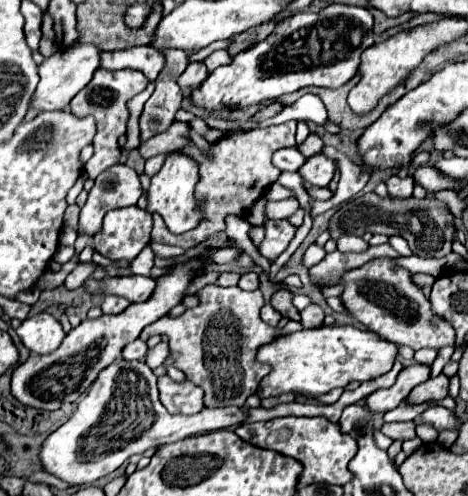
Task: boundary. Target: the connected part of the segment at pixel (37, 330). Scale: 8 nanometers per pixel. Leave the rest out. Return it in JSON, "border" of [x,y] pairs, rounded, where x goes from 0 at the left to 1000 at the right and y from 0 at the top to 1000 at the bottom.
{"border":[[[100,627],[58,639],[45,651],[45,659],[36,663],[36,675],[45,679],[49,696],[62,708],[88,712],[88,716],[113,712],[139,683],[139,667],[135,667],[130,651]]]}

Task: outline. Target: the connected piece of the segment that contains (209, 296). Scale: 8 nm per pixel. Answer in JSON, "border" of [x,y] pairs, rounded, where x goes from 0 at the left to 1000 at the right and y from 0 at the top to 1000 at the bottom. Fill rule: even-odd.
{"border":[[[451,571],[425,587],[425,615],[412,623],[400,623],[382,639],[344,639],[340,647],[323,651],[306,663],[297,681],[314,688],[323,675],[357,675],[365,696],[365,720],[370,736],[387,744],[408,772],[429,780],[438,788],[438,821],[524,821],[524,804],[541,796],[549,784],[549,764],[575,748],[575,740],[558,740],[545,728],[545,712],[553,696],[575,692],[592,679],[592,663],[566,655],[553,639],[558,619],[566,615],[562,591],[549,587],[519,587],[515,579],[472,579],[464,571]]]}

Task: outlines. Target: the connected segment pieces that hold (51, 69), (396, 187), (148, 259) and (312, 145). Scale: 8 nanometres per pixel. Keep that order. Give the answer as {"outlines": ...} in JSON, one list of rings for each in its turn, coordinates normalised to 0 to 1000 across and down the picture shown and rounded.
{"outlines":[[[[165,91],[147,99],[126,99],[118,111],[96,119],[83,131],[83,171],[66,196],[66,220],[79,224],[118,224],[143,220],[152,200],[173,183],[199,155],[199,143],[212,135],[212,99],[199,91]]],[[[840,353],[840,357],[827,361],[827,381],[831,381],[835,397],[870,401],[870,397],[878,397],[878,389],[882,389],[882,357],[857,361],[857,357]]],[[[314,492],[297,514],[278,530],[276,542],[284,552],[323,558],[321,544],[329,534],[331,514],[323,492]]],[[[660,268],[660,276],[656,276],[635,300],[639,300],[643,313],[665,317],[665,313],[673,313],[673,308],[686,308],[686,300],[690,300],[690,284],[677,268]]]]}

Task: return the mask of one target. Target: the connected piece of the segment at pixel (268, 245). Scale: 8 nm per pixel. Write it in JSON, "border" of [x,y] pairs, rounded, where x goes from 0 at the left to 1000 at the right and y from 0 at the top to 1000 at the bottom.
{"border":[[[596,442],[596,446],[566,446],[566,482],[553,494],[553,510],[562,518],[571,518],[575,526],[592,522],[622,490],[622,482],[635,470],[635,458],[626,450],[618,450],[613,442]]]}

